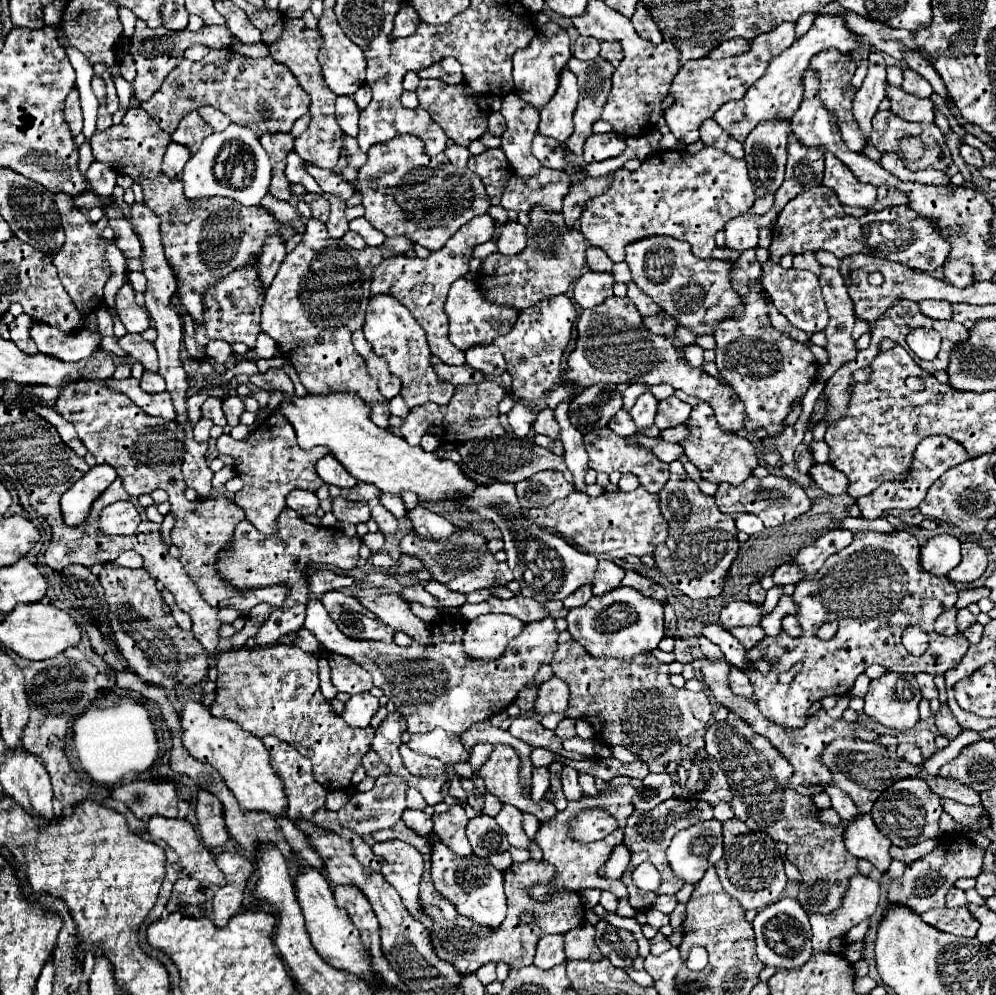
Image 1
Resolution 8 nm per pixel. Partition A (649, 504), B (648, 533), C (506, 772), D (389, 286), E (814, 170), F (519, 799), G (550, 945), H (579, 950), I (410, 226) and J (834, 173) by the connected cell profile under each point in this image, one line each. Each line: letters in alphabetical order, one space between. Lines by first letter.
A B
C F
D
E
G
H
I
J

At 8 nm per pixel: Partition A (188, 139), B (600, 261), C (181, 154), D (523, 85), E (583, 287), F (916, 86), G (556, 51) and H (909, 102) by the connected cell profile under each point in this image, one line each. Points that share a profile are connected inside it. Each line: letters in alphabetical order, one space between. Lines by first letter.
A
B
C
D G
E
F
H

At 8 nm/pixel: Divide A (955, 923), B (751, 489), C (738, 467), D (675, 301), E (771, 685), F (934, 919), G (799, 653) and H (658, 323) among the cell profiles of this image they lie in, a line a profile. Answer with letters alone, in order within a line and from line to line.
A F
B
C
D
E G
H

